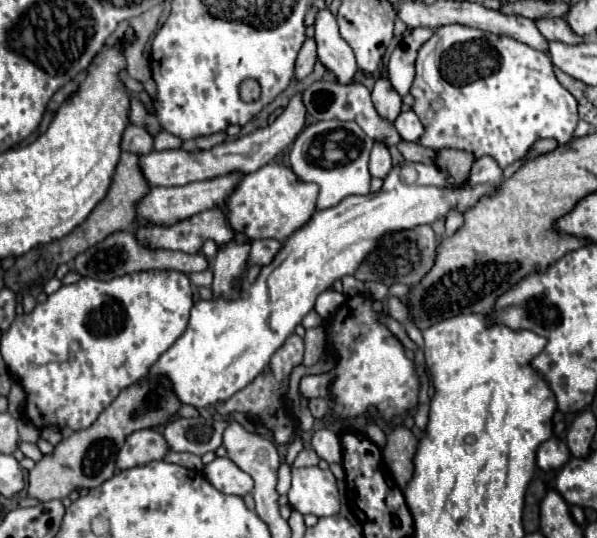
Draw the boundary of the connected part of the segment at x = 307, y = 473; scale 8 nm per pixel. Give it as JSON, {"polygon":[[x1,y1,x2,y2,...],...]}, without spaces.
{"polygon":[[303,467,291,471,291,487,287,498,291,507,299,513,313,513,317,517,329,517,339,513,337,481,329,469]]}

